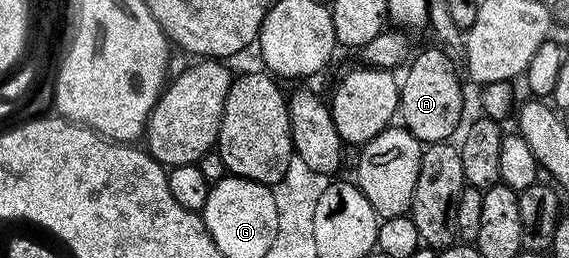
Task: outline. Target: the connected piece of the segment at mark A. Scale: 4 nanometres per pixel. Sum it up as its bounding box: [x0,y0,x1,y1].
[399,48,464,144]

